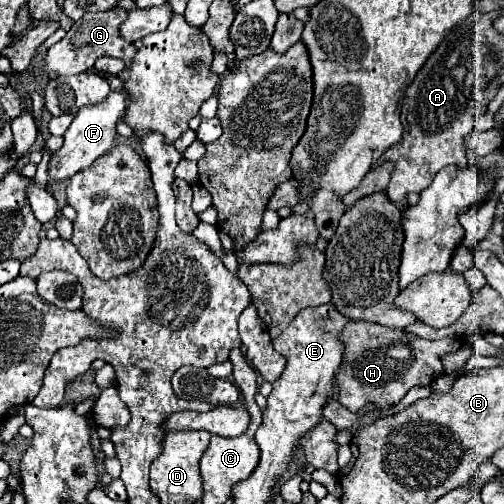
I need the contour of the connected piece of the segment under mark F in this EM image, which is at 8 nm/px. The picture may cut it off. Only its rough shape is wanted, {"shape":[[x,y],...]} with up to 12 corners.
{"shape":[[130,94],[78,110],[50,178],[86,170],[114,146]]}

